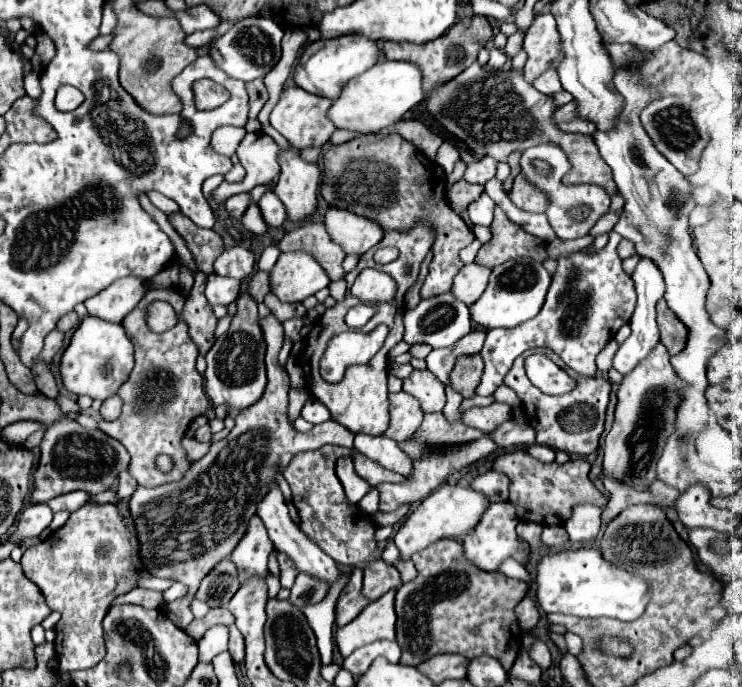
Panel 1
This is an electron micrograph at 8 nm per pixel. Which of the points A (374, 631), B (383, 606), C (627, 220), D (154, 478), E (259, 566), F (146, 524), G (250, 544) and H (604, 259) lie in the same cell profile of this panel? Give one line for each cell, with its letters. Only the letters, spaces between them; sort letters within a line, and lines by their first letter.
A B
C
D
E G
F
H

